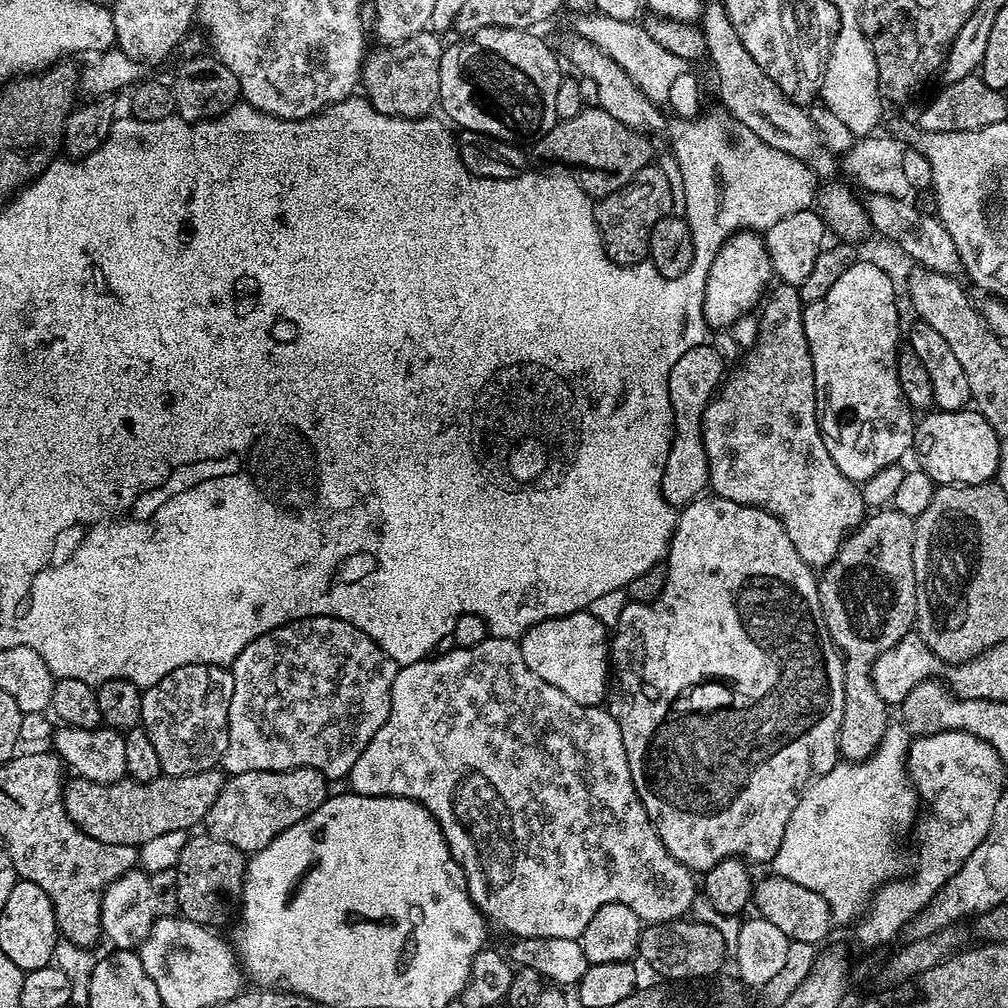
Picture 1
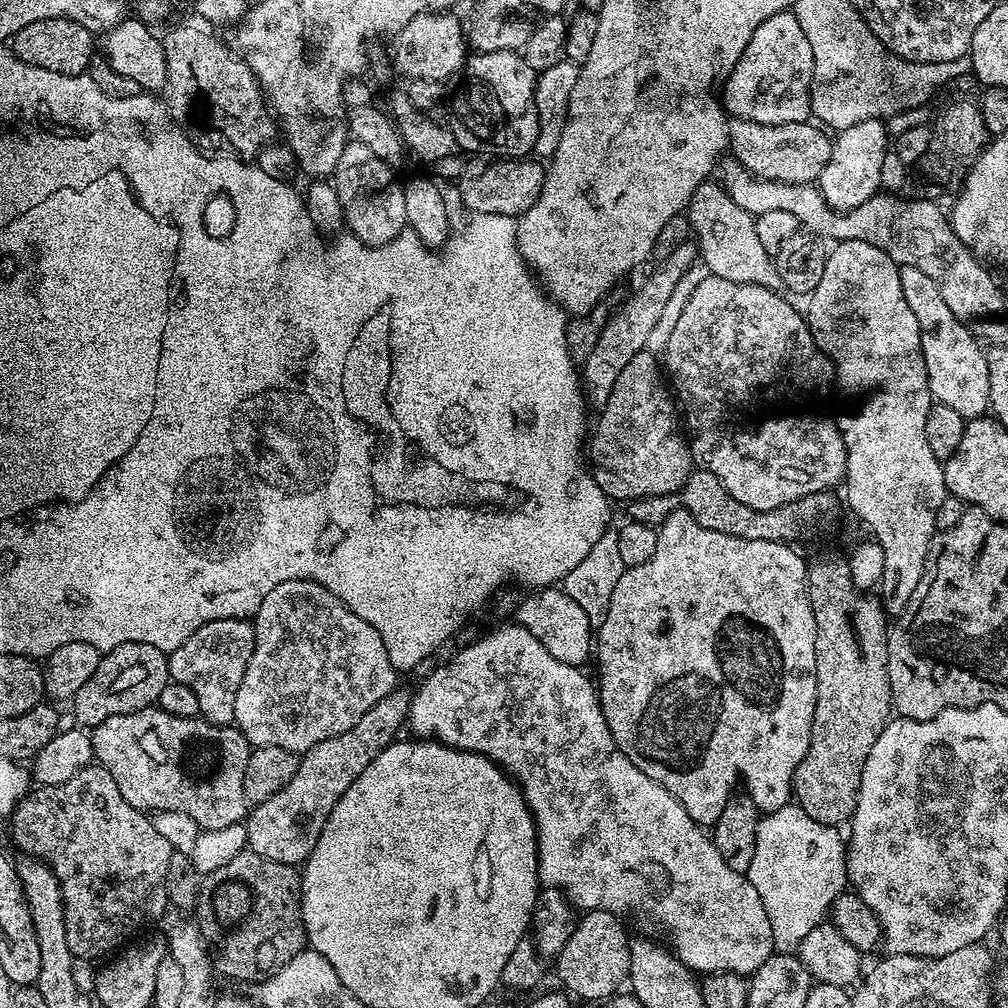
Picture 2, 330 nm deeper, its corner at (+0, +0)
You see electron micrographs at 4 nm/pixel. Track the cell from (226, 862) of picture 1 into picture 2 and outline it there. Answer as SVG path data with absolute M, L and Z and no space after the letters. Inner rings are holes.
M247 850L238 853L226 866L207 873L200 886L200 897L194 909L195 923L208 942L209 949L228 963L240 980L259 982L276 975L294 954L305 951L304 909L302 907L302 876L293 865L274 862Z

